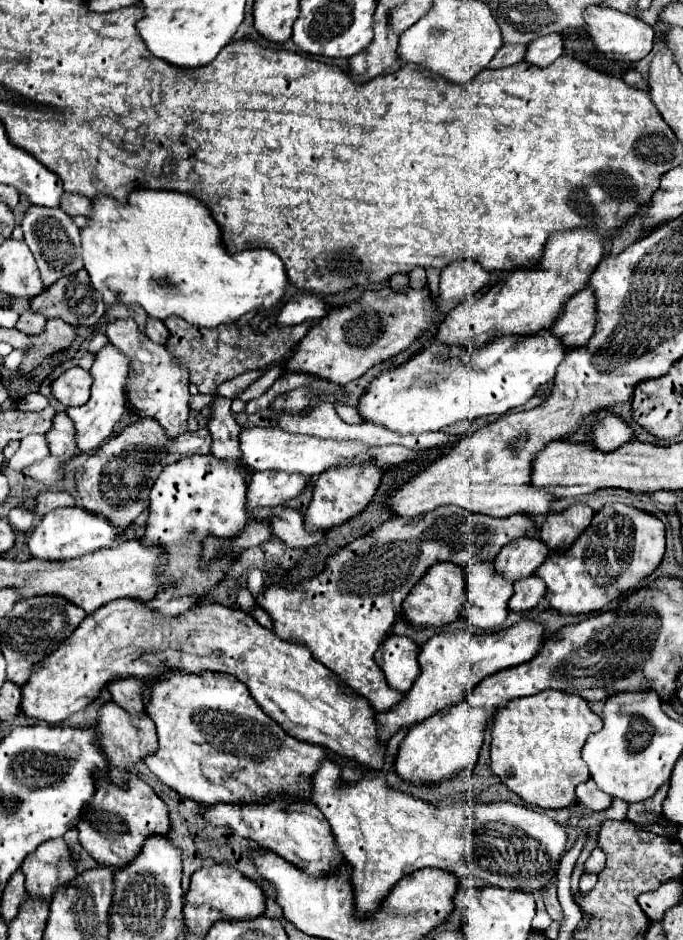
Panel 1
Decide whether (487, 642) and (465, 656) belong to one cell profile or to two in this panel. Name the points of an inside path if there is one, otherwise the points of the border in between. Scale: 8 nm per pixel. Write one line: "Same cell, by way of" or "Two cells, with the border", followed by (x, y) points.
Same cell, by way of (482, 653)

